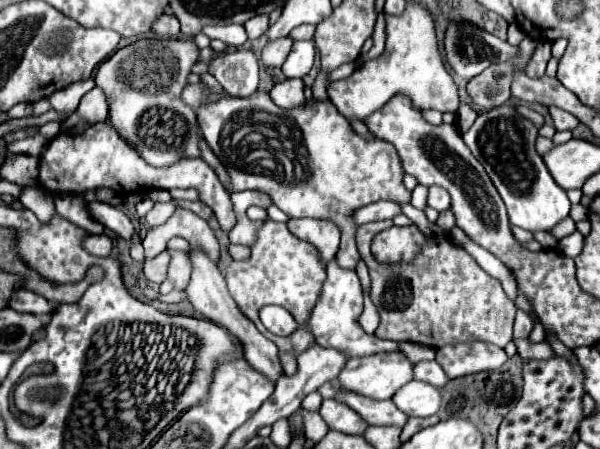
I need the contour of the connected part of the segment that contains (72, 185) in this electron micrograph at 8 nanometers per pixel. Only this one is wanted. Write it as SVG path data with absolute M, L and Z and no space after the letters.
M109 122L95 124L77 136L71 136L71 134L55 136L47 144L39 160L39 182L51 192L87 192L87 190L97 190L97 188L111 188L119 192L121 196L139 194L149 188L163 188L163 190L195 188L199 190L199 200L215 212L219 226L225 234L229 234L231 226L235 226L237 222L229 192L223 188L217 174L205 160L183 158L167 168L153 168L137 154L137 150L133 150L117 134L117 130Z

